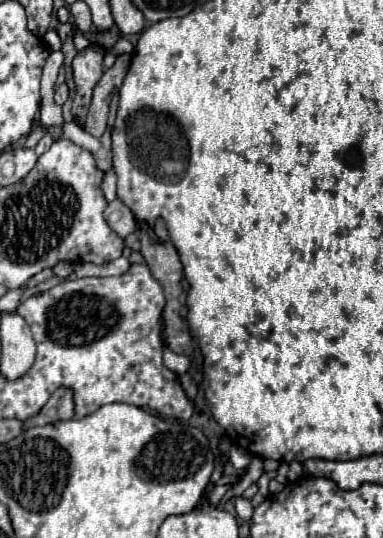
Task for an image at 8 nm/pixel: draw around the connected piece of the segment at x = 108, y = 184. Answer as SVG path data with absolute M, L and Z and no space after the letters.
M113 171L105 173L105 177L101 181L101 191L103 191L103 195L105 195L107 201L113 201L115 199L115 181L117 181L117 177L115 177Z

